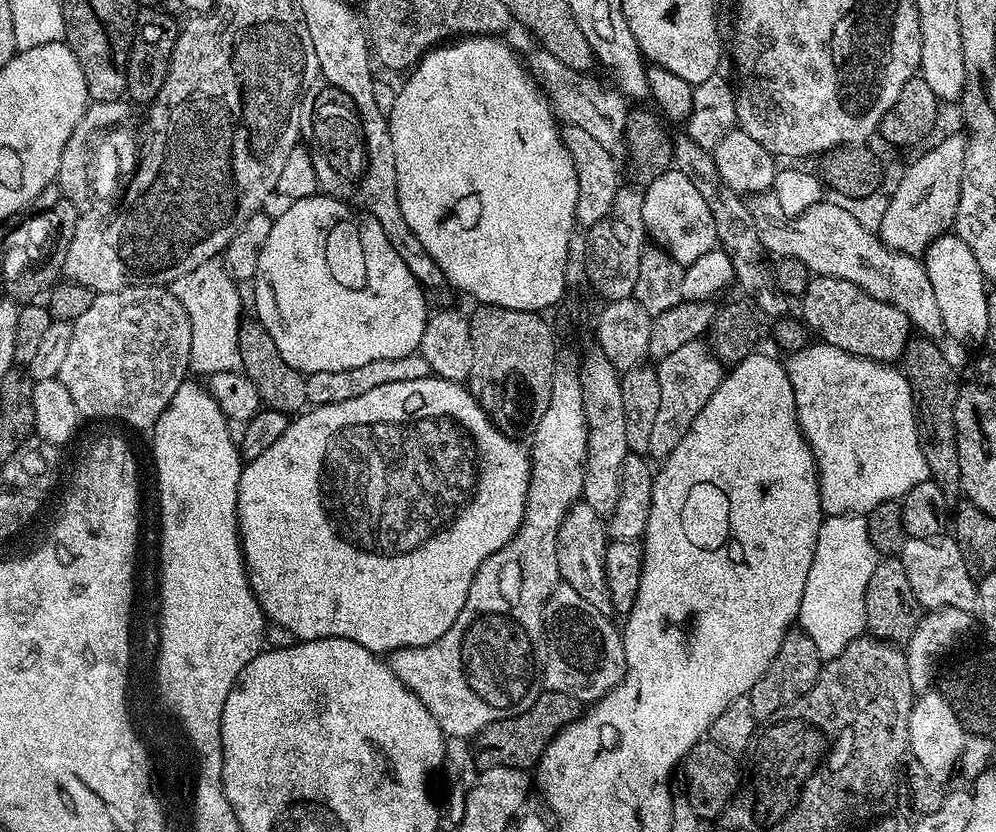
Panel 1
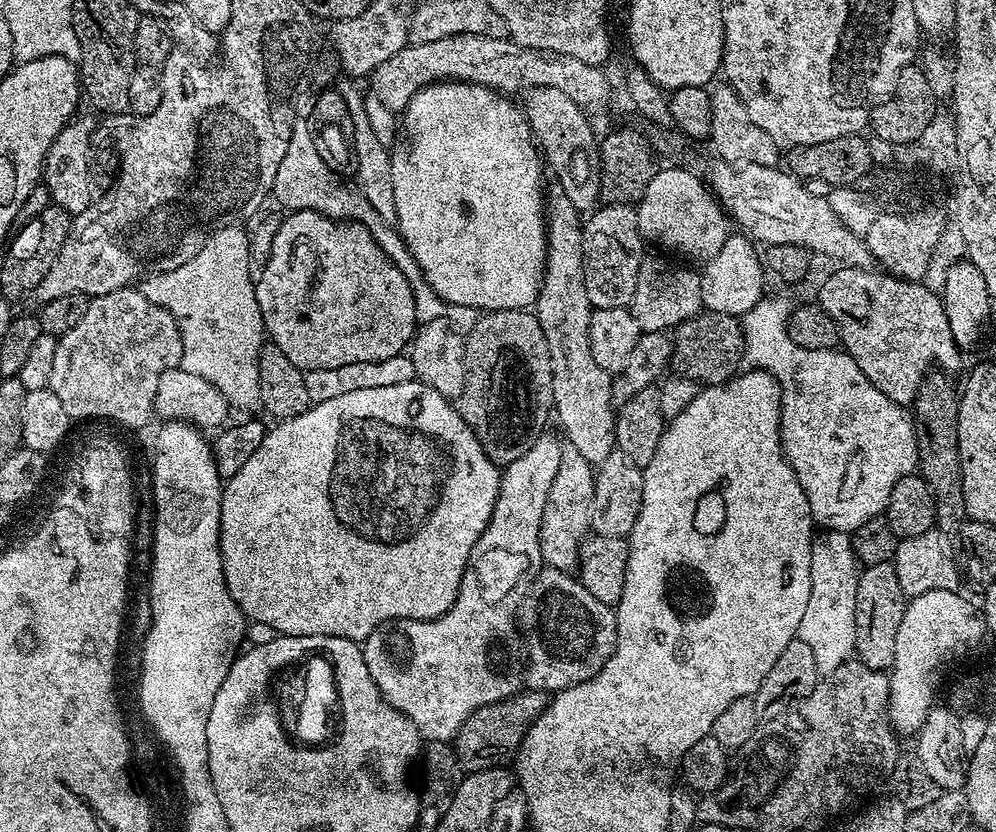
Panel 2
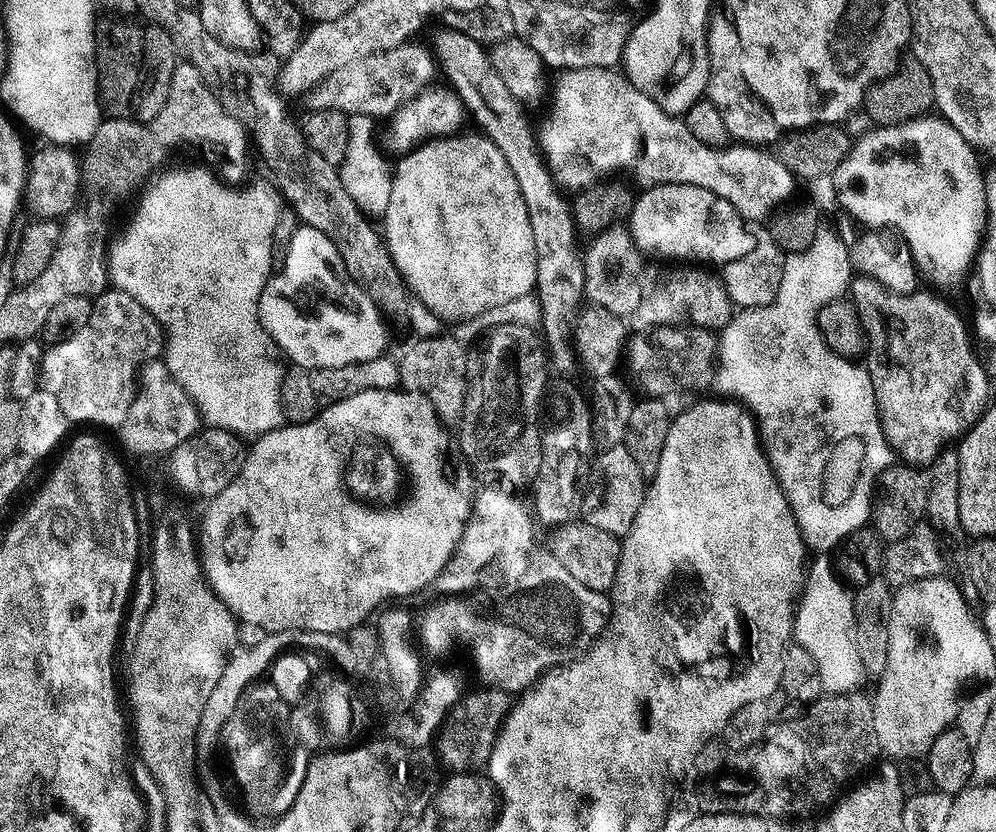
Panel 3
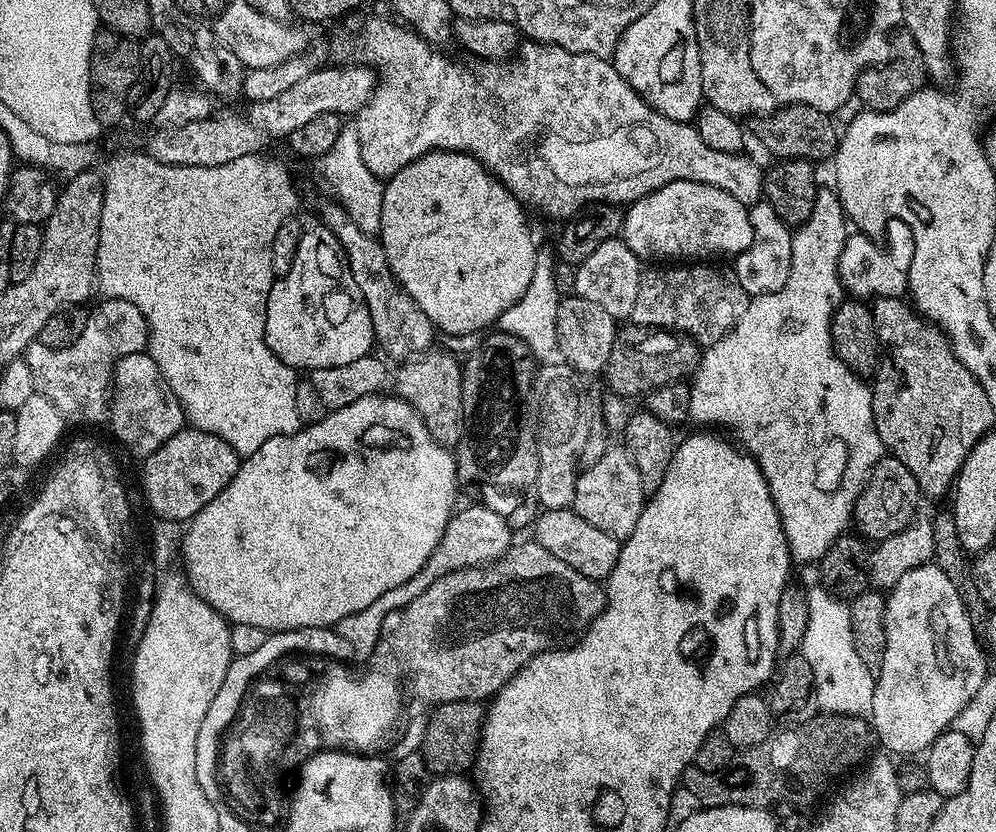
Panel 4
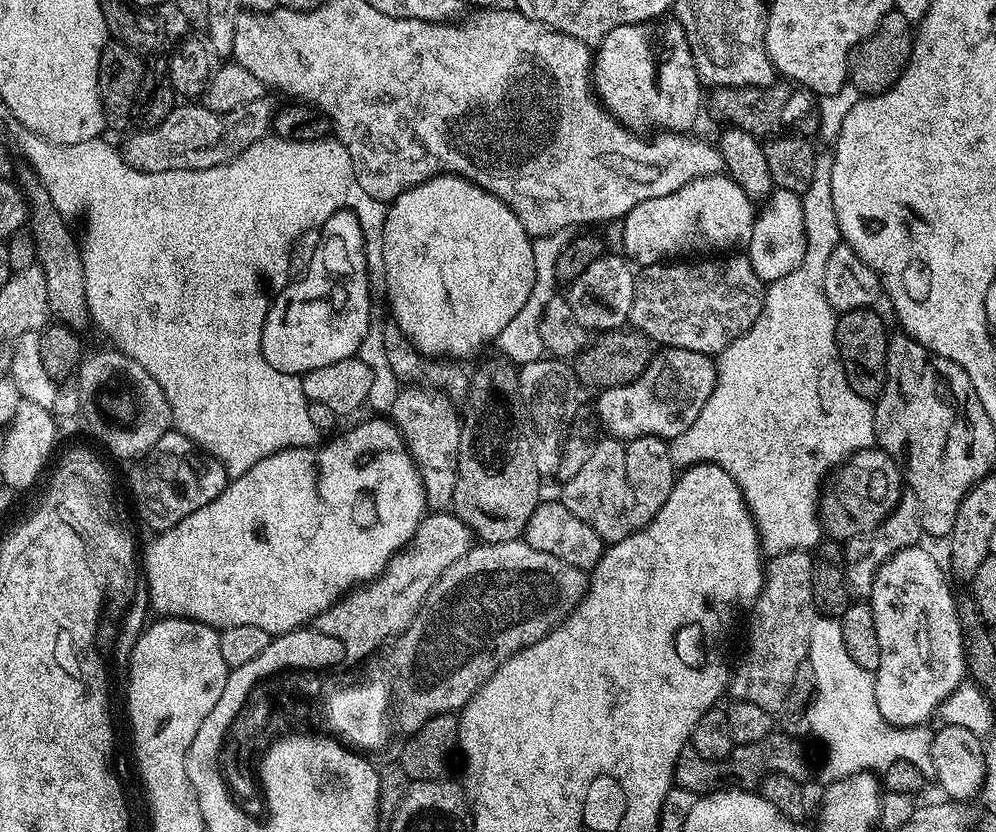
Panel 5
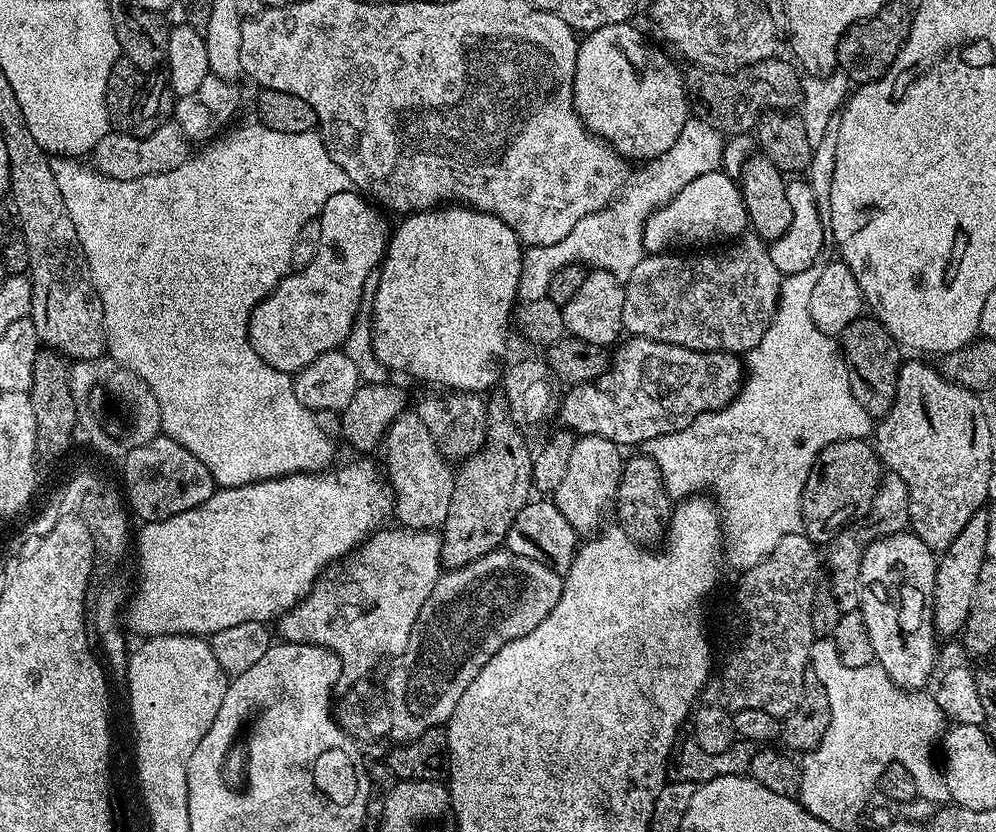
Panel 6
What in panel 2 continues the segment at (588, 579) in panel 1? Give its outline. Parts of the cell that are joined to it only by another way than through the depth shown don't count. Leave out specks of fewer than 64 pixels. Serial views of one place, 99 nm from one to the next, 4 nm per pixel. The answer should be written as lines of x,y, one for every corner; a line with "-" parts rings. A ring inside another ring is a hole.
571,446
561,447
558,474
550,482
550,494
546,498
546,510
542,510
540,527
541,558
550,568
571,573
580,558
580,546
592,527
592,499
594,498
594,470
586,458

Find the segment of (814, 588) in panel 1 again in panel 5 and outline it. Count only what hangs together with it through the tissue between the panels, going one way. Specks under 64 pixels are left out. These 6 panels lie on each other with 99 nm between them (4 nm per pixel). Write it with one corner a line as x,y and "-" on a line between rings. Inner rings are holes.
821,615
814,622
814,630
810,630
810,648
816,675
820,677
820,701
813,714
816,730
812,736
831,751
827,767
831,777
852,772
860,764
888,764
892,756
925,760
928,732
901,733
889,727
889,721
878,710
875,675
850,658
839,619

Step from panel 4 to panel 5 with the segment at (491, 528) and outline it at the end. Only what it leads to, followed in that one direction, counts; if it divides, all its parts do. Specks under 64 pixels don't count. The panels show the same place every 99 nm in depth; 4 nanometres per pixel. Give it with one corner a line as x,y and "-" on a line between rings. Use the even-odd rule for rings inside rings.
436,510
425,515
420,521
415,536
401,552
396,553
395,558
386,566
384,573
371,583
352,589
348,595
340,597
338,603
326,609
321,616
316,617
314,621
316,631
330,634
330,638
338,638
338,642
342,642
344,647
344,655
349,661
366,659
383,640
391,641
394,634
407,626
420,608
422,594
430,591
438,582
438,578
442,578
444,571
454,562
458,562
458,558
462,558
462,554
466,554
473,544
472,530
458,519
455,512

